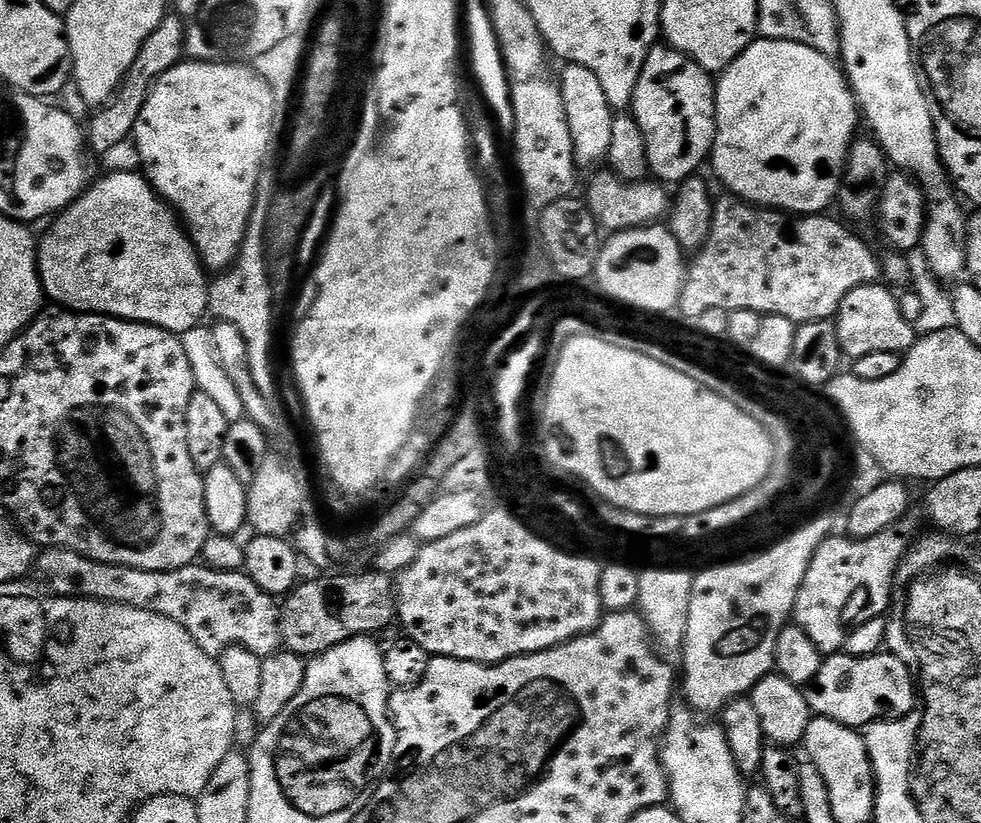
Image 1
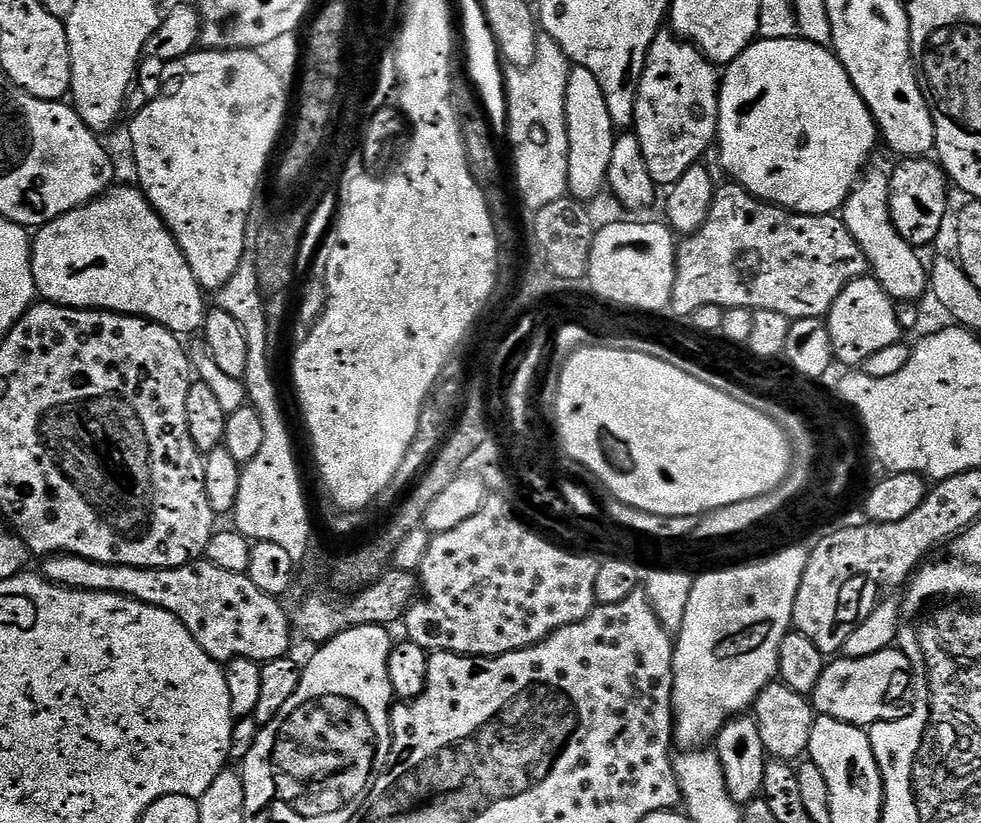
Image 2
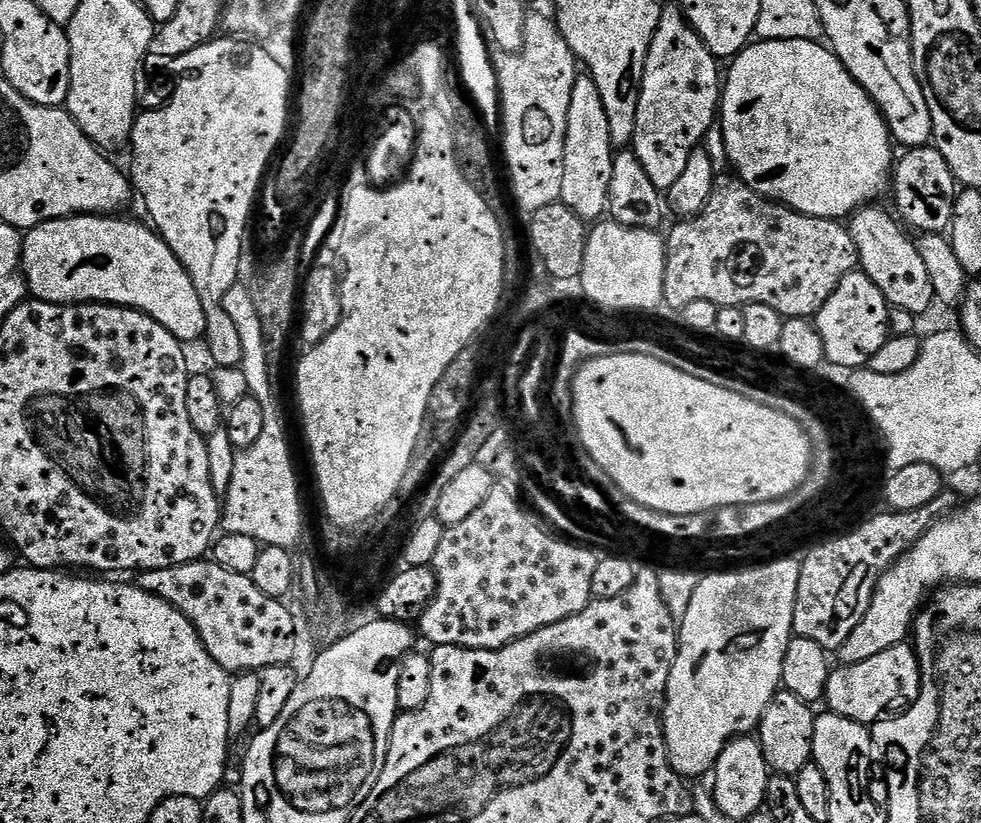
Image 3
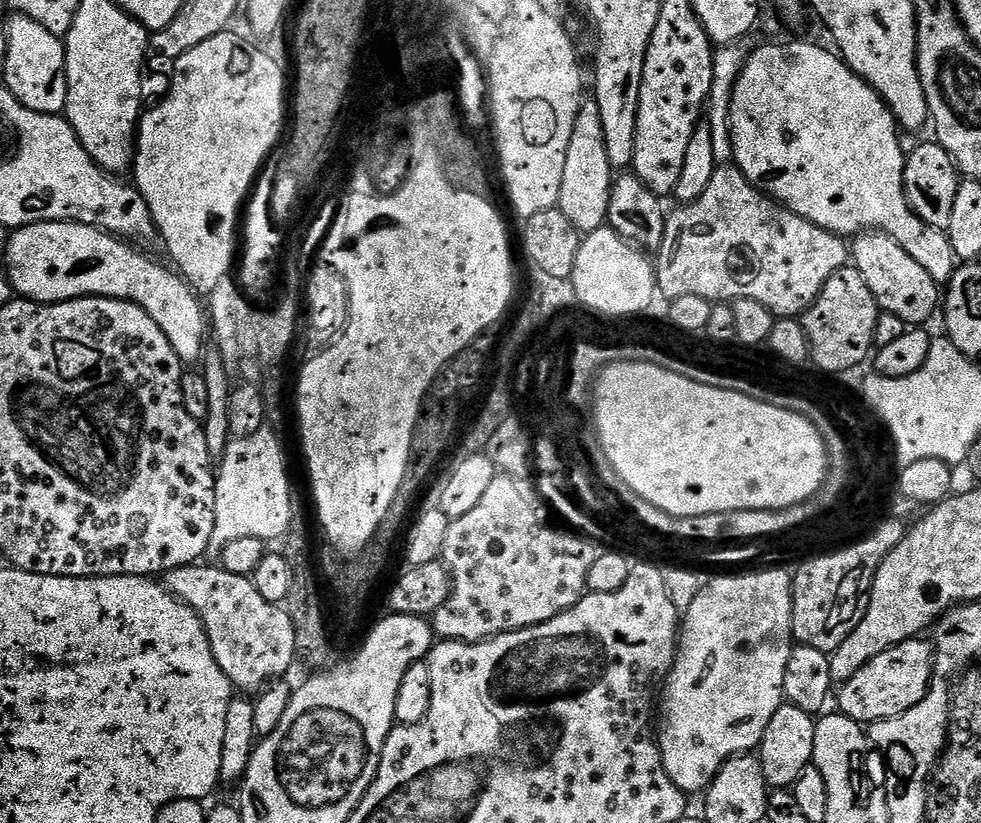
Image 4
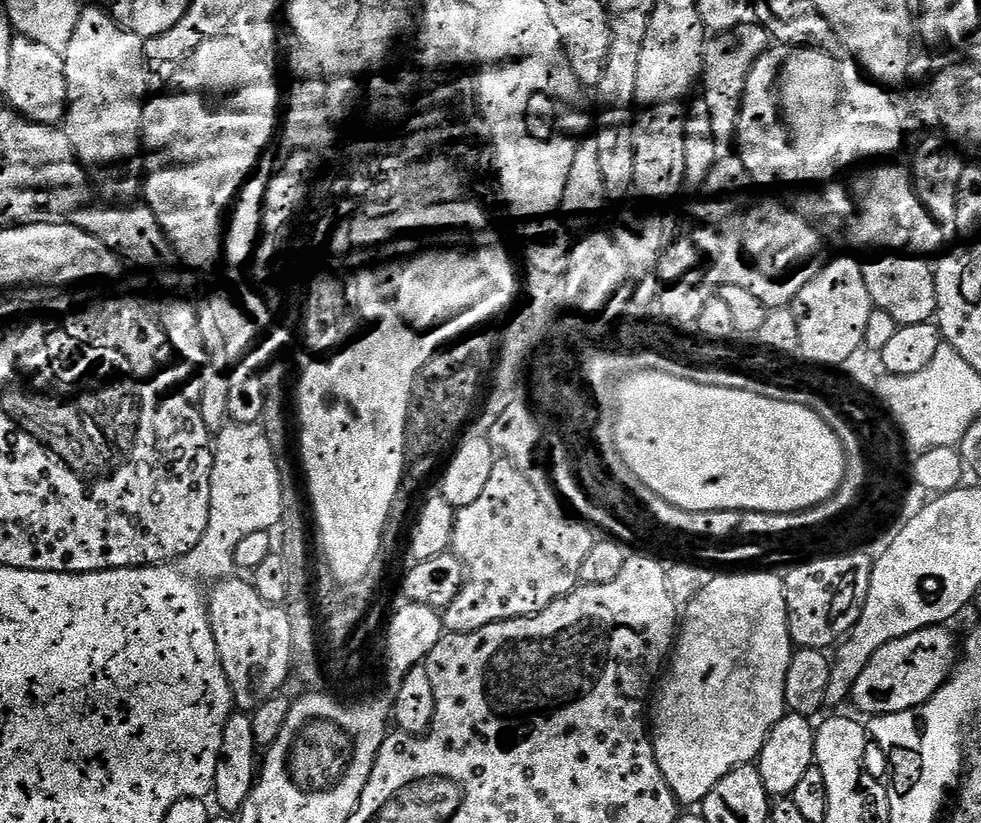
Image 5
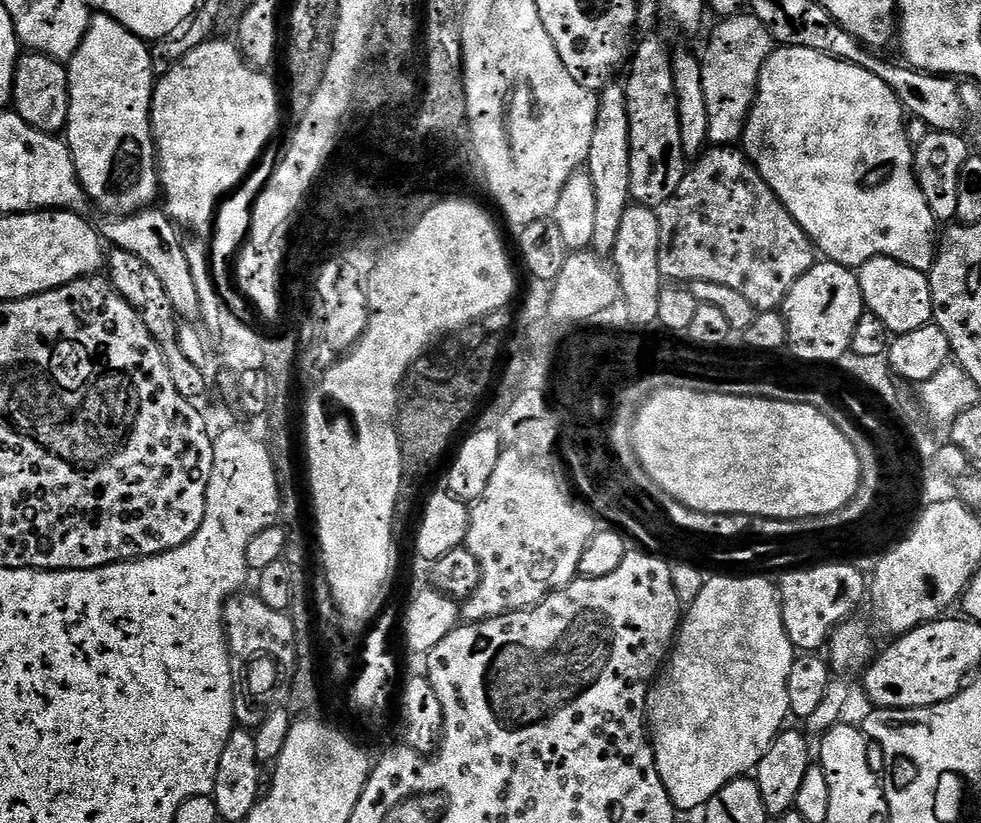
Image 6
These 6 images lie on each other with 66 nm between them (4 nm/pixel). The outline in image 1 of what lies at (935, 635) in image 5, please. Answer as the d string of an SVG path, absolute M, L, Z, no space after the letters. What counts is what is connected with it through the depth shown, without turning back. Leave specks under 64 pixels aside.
M891 654L829 655L816 677L807 684L806 695L813 717L825 716L857 730L867 729L877 720L900 720L903 716L909 716L918 704L913 669Z

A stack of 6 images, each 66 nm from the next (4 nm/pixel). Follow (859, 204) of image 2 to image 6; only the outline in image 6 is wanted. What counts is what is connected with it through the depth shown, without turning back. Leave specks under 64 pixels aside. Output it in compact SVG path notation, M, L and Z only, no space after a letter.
M879 256L863 264L858 269L858 275L865 309L878 314L878 318L882 318L882 326L886 326L889 333L896 336L910 334L910 330L918 330L933 323L930 282L925 273L889 256Z

